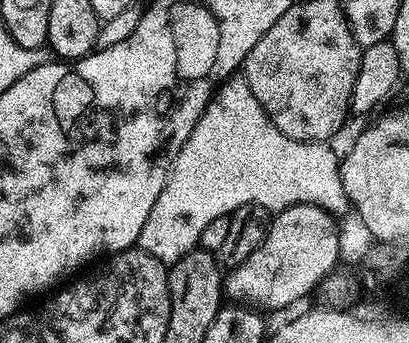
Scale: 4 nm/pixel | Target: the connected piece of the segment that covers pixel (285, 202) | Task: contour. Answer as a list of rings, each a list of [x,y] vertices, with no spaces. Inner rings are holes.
[[[235,74],[229,80],[223,80],[206,103],[202,117],[196,122],[192,134],[188,134],[174,163],[170,165],[170,175],[166,177],[164,190],[160,190],[156,206],[152,206],[148,219],[144,221],[144,230],[140,230],[137,247],[152,254],[152,258],[161,264],[172,265],[184,258],[184,254],[199,247],[200,234],[204,234],[208,222],[229,216],[245,204],[258,204],[270,214],[277,214],[297,204],[311,204],[323,208],[335,218],[341,218],[346,211],[351,211],[352,205],[342,185],[340,156],[330,146],[326,142],[293,140],[285,136],[271,122],[264,106],[256,102],[256,94],[252,94],[252,86],[248,86],[245,75]]]

